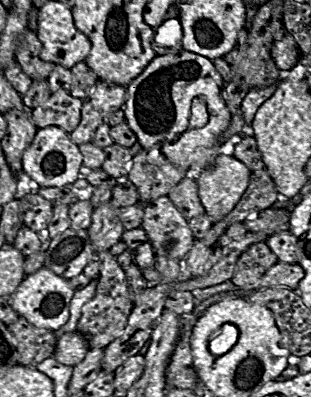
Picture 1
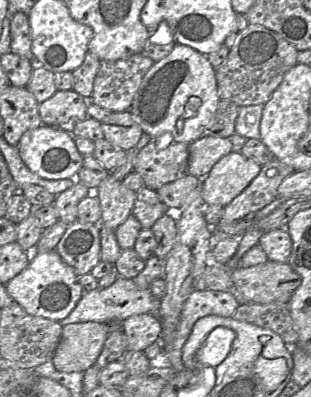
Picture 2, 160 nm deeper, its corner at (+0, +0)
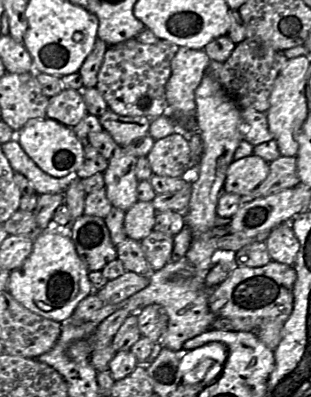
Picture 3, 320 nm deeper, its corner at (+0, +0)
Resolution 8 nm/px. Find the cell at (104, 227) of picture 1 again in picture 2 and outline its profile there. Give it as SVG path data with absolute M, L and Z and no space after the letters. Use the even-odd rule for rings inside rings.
M111 173L98 185L97 190L102 213L100 224L116 230L132 214L137 193L126 188Z

